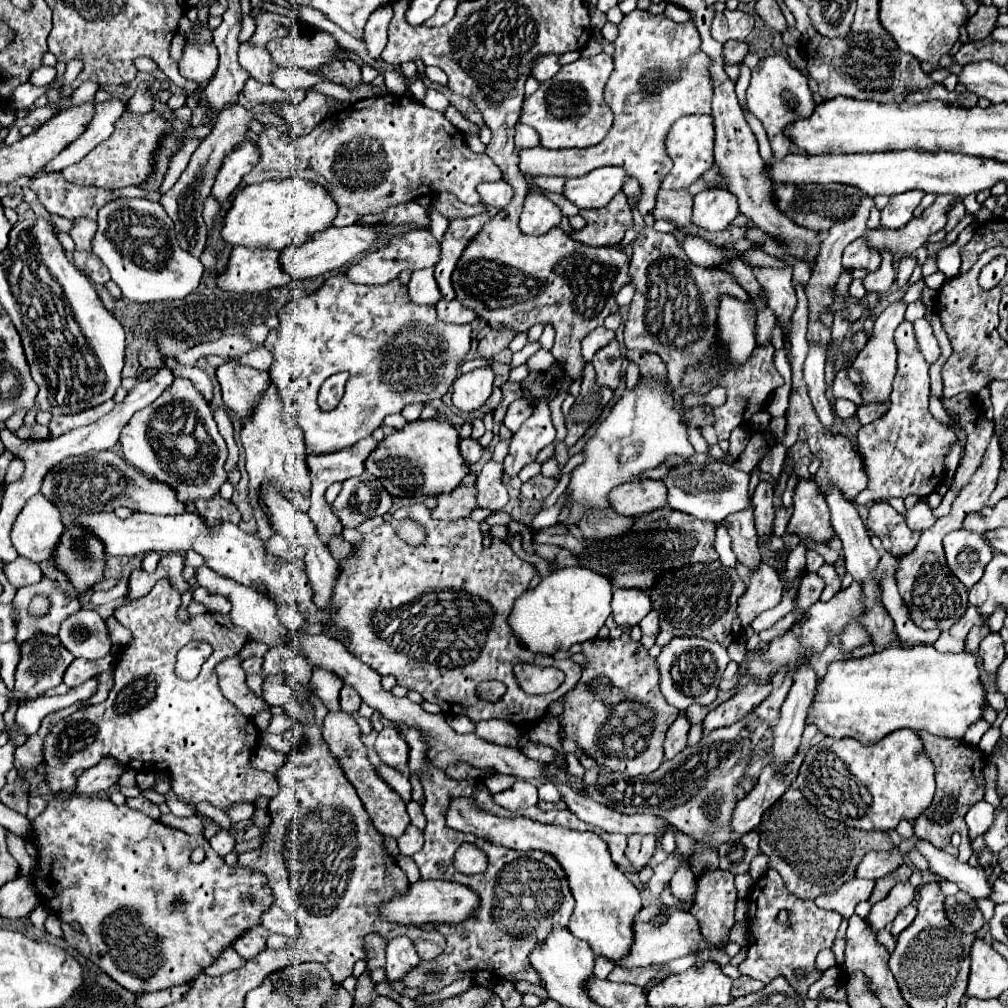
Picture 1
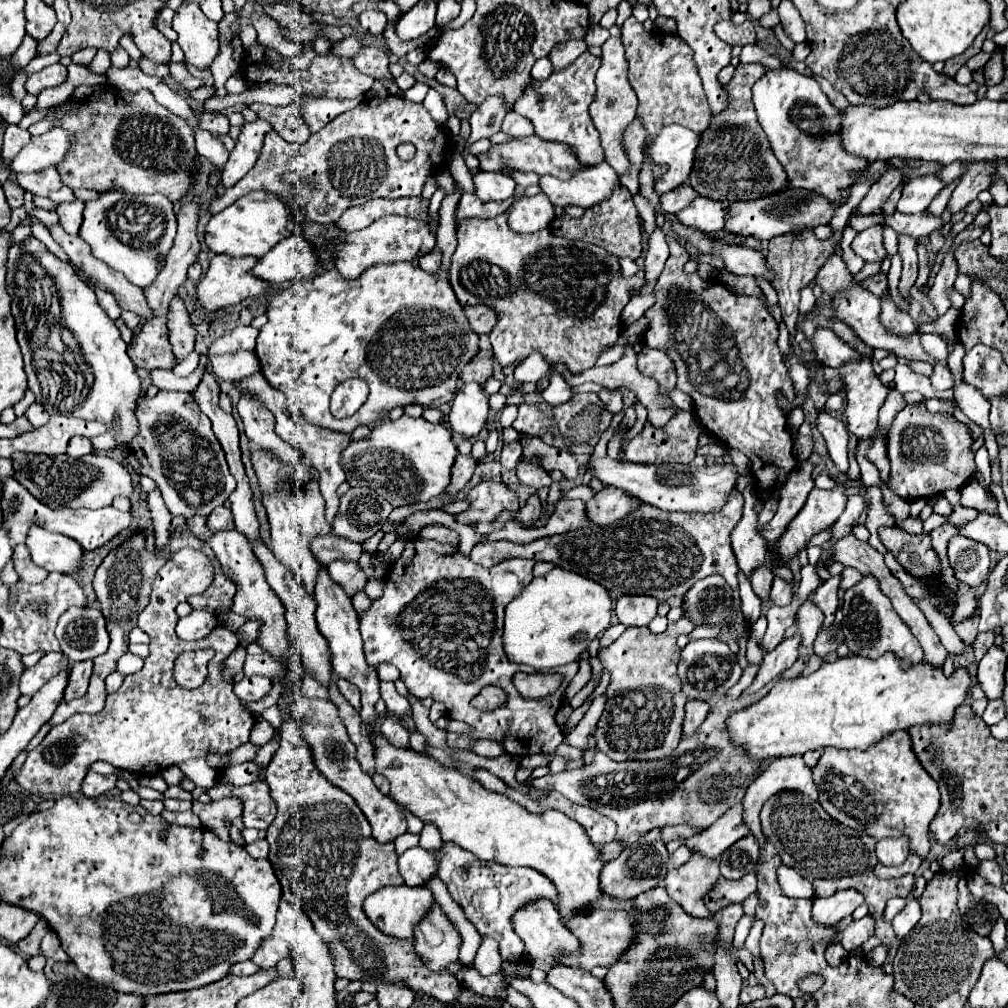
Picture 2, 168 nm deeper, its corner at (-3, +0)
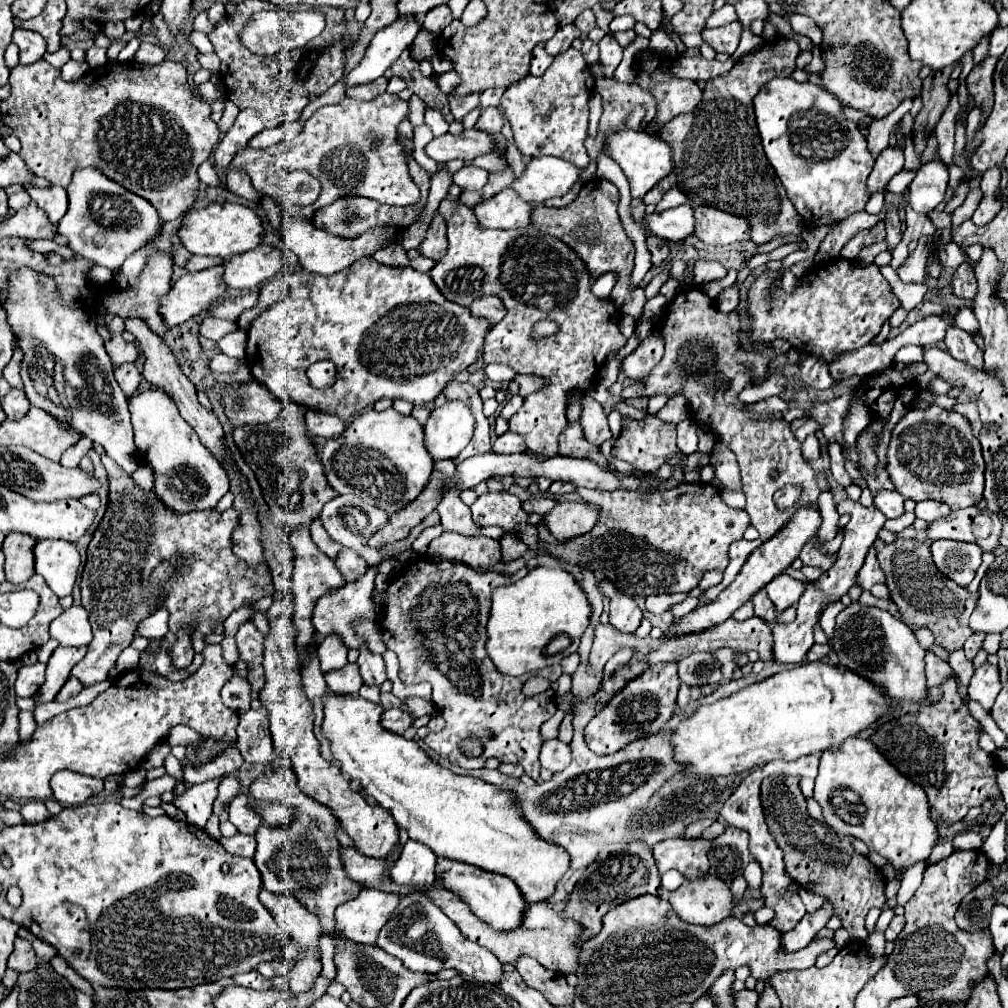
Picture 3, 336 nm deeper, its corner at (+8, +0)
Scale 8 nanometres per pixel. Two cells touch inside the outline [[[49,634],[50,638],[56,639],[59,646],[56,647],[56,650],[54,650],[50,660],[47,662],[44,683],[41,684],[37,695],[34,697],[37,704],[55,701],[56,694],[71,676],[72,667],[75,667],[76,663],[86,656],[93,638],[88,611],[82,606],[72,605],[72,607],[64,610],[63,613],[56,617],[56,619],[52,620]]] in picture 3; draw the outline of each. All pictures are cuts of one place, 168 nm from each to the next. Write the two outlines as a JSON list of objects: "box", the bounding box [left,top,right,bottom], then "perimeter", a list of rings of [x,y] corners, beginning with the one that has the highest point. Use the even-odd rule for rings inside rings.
[{"box":[49,605,93,646],"perimeter":[[[72,605],[52,620],[49,634],[50,638],[56,639],[59,646],[90,646],[93,634],[88,611],[82,606]]]},{"box":[34,646,89,704],"perimeter":[[[58,646],[47,662],[45,680],[34,697],[37,704],[55,701],[56,694],[71,676],[72,667],[86,656],[89,646]]]}]

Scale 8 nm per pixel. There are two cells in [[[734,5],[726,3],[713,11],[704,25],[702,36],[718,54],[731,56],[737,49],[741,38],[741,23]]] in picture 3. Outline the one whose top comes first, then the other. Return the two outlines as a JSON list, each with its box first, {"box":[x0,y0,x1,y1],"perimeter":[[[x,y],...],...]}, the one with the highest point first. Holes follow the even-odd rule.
[{"box":[704,3,738,29],"perimeter":[[[726,3],[720,9],[716,9],[713,11],[712,15],[707,19],[707,22],[704,25],[705,29],[716,29],[718,27],[724,27],[728,23],[733,23],[734,21],[738,21],[738,16],[734,5],[730,5]]]},{"box":[703,21,741,56],"perimeter":[[[734,21],[724,27],[716,29],[703,29],[703,40],[708,43],[718,54],[727,54],[731,56],[737,49],[741,38],[741,23]]]}]

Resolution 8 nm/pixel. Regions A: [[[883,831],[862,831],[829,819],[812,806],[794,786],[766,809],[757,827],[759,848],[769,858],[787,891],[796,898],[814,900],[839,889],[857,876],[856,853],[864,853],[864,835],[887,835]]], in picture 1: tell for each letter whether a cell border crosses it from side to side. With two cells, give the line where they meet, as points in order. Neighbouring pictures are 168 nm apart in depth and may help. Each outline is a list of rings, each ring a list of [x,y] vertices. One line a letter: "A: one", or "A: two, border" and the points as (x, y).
A: one

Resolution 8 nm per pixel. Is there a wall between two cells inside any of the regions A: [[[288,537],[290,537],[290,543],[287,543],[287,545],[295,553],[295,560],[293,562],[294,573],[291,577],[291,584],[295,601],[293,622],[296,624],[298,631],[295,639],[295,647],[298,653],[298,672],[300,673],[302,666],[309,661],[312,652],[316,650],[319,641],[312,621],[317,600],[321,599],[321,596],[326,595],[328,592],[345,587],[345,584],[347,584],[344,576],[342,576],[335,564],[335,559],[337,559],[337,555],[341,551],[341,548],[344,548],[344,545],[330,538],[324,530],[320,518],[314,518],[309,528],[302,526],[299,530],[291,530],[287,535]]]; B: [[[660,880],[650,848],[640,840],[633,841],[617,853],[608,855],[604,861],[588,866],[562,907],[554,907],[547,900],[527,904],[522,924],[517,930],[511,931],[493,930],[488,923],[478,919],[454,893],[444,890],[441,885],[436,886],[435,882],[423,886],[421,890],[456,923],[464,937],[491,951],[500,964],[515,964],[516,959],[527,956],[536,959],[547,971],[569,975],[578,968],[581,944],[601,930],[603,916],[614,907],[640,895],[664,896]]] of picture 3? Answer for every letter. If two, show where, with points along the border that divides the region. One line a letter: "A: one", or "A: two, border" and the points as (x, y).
A: two, border (309, 528), (309, 535), (315, 546), (323, 554), (334, 560)
B: two, border (560, 908), (560, 914), (565, 919), (573, 920), (582, 929), (576, 940), (580, 944)

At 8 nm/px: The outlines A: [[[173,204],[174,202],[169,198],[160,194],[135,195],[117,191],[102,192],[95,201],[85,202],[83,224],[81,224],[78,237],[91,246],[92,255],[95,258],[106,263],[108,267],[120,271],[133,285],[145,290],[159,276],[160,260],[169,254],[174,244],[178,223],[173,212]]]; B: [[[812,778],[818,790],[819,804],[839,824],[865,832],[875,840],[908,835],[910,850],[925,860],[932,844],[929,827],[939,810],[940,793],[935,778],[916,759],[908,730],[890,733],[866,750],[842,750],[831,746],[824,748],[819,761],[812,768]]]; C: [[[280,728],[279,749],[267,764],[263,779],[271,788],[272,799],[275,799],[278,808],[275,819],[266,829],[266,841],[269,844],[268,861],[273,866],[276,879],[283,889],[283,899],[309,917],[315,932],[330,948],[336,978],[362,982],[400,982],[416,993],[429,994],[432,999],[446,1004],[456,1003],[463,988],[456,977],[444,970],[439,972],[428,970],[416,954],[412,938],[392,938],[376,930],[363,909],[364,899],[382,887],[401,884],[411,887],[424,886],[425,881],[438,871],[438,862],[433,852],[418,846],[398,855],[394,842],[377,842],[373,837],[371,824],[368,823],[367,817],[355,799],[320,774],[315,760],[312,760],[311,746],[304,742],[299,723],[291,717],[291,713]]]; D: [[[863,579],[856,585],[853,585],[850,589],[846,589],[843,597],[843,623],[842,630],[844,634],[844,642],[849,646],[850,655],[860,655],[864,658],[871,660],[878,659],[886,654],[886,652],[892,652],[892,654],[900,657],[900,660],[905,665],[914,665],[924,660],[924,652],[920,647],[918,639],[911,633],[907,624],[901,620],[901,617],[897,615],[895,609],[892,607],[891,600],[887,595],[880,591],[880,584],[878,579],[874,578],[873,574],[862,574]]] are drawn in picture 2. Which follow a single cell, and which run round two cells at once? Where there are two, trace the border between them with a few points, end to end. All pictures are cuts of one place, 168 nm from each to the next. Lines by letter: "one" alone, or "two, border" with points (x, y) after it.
A: one
B: one
C: two, border (398, 855), (397, 870), (404, 883)
D: one

